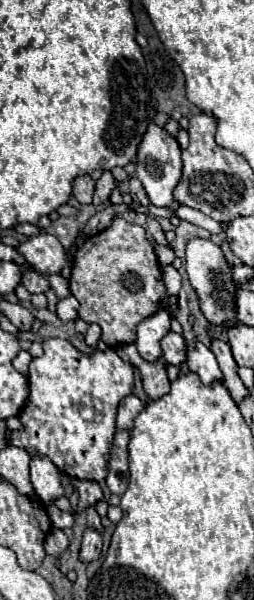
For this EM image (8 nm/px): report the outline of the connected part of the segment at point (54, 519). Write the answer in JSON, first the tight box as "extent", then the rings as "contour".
{"extent":[46,505,77,530],"contour":[[[55,505],[47,507],[46,512],[51,519],[52,526],[62,530],[71,528],[73,522],[75,522],[75,516],[77,516],[75,510],[73,510],[73,512],[65,512],[57,508]]]}

